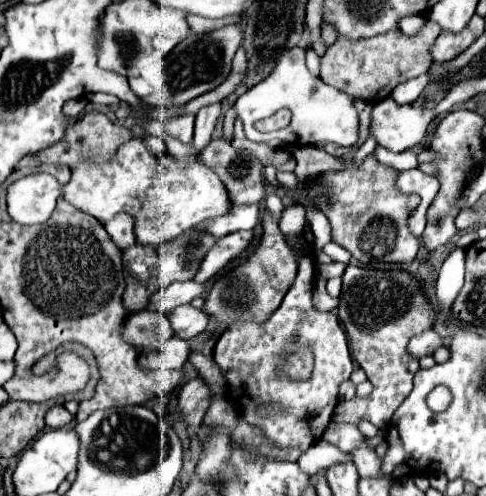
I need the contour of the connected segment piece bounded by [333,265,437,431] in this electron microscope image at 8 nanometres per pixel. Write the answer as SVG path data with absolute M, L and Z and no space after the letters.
M349 265L343 275L337 315L347 331L349 347L355 355L355 361L373 383L373 393L369 395L369 399L353 397L351 401L339 403L333 421L353 425L359 425L361 421L371 421L383 431L389 425L395 409L411 393L413 375L419 369L419 359L409 355L407 343L413 335L419 335L427 331L427 327L435 325L437 307L427 303L425 295L419 289L419 283L405 271L379 271Z

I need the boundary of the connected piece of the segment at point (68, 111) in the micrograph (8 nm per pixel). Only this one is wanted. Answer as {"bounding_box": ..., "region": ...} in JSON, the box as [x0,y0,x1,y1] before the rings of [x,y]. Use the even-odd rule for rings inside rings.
{"bounding_box":[63,97,85,117],"region":[[[79,97],[79,99],[69,100],[67,103],[65,103],[65,105],[63,105],[63,113],[65,113],[65,115],[71,115],[71,117],[79,115],[83,109],[85,109],[83,97]]]}

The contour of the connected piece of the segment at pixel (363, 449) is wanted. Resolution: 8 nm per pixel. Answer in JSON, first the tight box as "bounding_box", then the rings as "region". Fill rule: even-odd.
{"bounding_box":[353,443,381,479],"region":[[[365,443],[357,451],[353,451],[353,461],[355,461],[357,471],[359,471],[361,477],[365,477],[365,479],[377,479],[379,477],[381,459]]]}

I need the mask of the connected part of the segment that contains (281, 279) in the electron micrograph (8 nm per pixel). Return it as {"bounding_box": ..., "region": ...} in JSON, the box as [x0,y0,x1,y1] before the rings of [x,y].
{"bounding_box":[203,209,297,335],"region":[[[265,209],[261,217],[263,235],[259,245],[253,249],[253,253],[235,269],[221,275],[209,289],[203,305],[203,313],[213,321],[213,335],[221,335],[231,323],[237,321],[253,321],[253,323],[265,323],[269,315],[279,307],[279,303],[285,297],[285,291],[293,283],[297,275],[297,259],[291,255],[291,249],[285,243],[283,233],[279,231],[279,225],[275,223],[273,215]]]}

